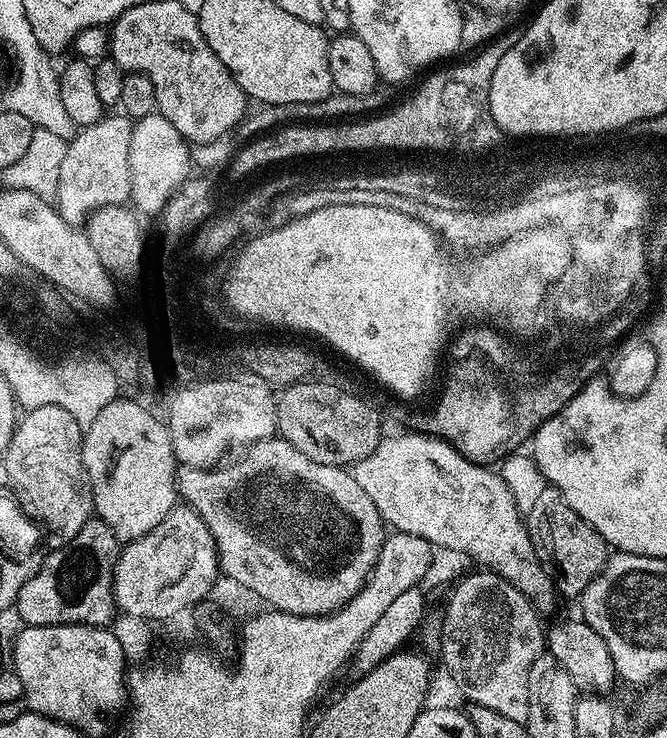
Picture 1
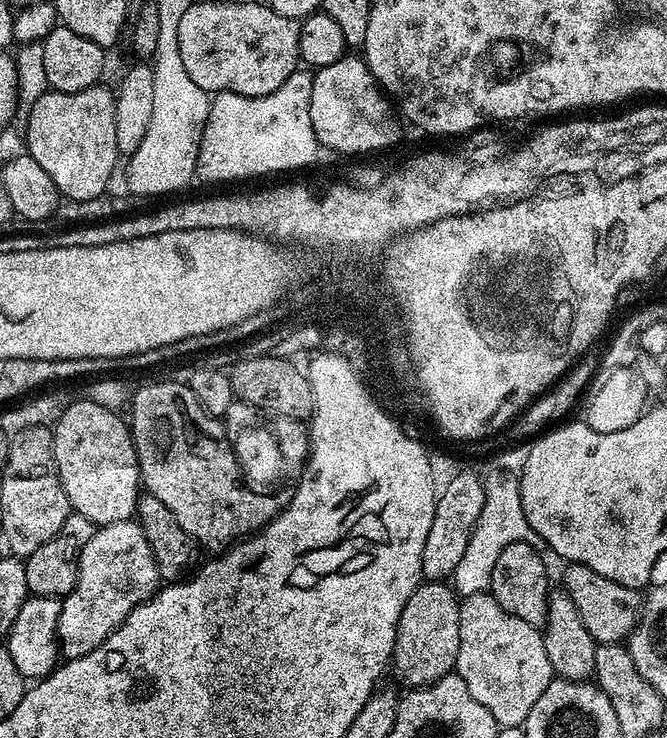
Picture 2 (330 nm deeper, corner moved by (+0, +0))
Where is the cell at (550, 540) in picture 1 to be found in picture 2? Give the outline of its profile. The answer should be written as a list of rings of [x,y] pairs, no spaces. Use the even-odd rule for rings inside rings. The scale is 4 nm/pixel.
[[[569,563],[565,568],[568,569],[564,572],[563,591],[567,592],[569,598],[574,602],[574,606],[578,606],[578,614],[582,618],[586,630],[590,630],[590,634],[596,639],[597,644],[624,644],[630,633],[636,629],[637,622],[640,621],[641,593],[635,588],[627,588],[618,582],[610,582],[610,578],[602,578],[602,574],[590,570],[590,566]]]

